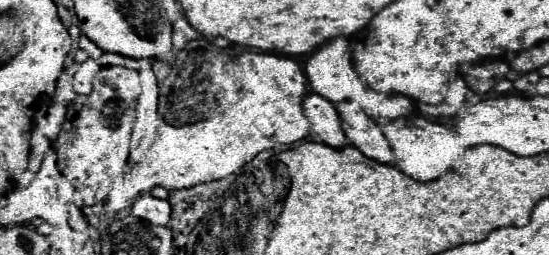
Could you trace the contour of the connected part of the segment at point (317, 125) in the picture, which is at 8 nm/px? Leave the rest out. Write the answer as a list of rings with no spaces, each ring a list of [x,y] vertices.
[[[307,94],[303,100],[303,114],[309,122],[311,132],[319,136],[321,144],[337,150],[347,146],[347,136],[341,128],[339,112],[329,100],[317,94]]]

